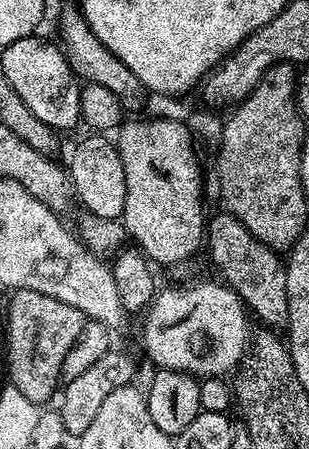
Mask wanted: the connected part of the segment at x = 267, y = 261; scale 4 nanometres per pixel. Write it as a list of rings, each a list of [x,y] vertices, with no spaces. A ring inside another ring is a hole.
[[[219,211],[215,217],[211,216],[208,221],[208,249],[210,245],[210,261],[218,268],[217,276],[231,289],[238,292],[238,298],[247,310],[255,318],[263,321],[265,328],[270,331],[282,331],[290,324],[288,315],[288,283],[286,282],[286,266],[283,258],[267,245],[260,243],[242,226],[240,219],[236,219],[231,213]]]

